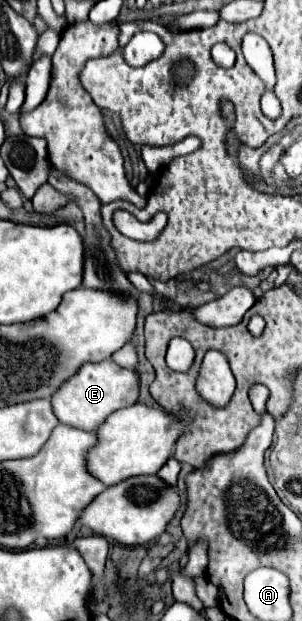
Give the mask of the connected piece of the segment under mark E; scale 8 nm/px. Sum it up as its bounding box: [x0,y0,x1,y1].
[51,360,139,432]

